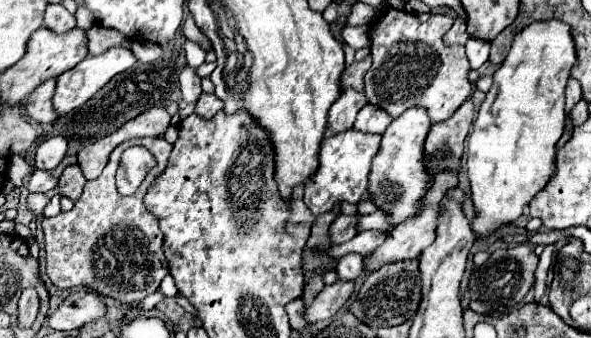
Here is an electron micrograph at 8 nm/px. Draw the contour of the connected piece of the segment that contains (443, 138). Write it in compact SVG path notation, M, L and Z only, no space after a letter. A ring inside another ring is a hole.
M465 101L451 119L433 123L425 141L425 163L433 173L439 173L447 167L459 169L463 141L471 129L473 115L473 103Z

